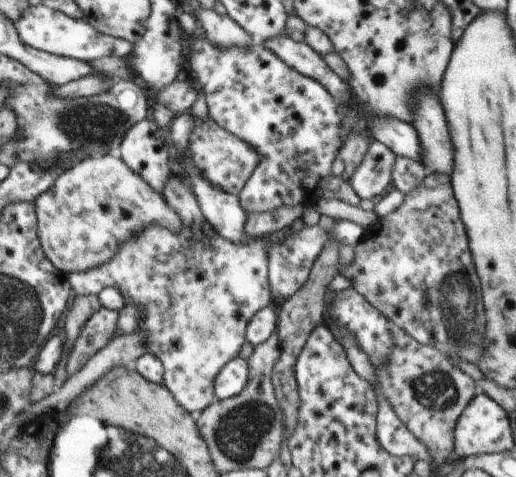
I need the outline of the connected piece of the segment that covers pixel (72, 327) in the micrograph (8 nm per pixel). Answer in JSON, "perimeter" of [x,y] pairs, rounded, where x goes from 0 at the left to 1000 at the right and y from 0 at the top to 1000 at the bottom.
{"perimeter":[[[149,618],[128,654],[126,686],[132,713],[124,730],[141,730],[161,681],[198,644],[190,618]]]}

